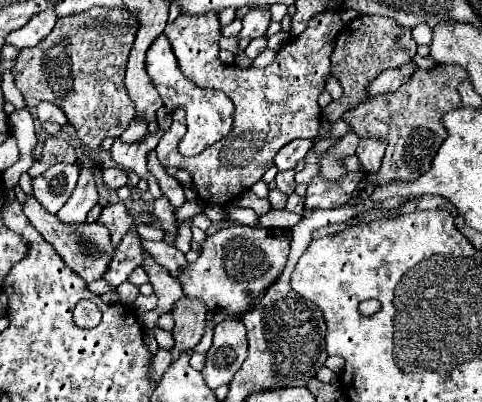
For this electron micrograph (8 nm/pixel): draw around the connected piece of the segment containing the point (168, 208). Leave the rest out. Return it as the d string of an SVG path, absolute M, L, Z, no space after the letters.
M160 195L160 197L154 199L154 215L156 215L156 219L160 221L160 227L166 231L164 241L174 245L174 237L178 235L178 231L176 231L176 227L174 227L174 221L176 221L176 217L174 217L174 207L168 203L168 199L164 199L164 195Z

